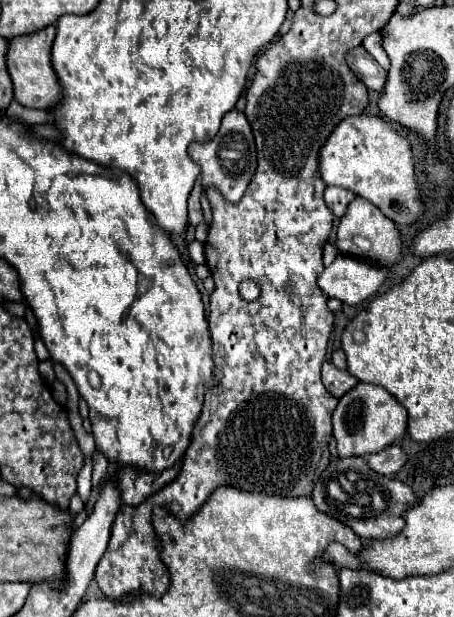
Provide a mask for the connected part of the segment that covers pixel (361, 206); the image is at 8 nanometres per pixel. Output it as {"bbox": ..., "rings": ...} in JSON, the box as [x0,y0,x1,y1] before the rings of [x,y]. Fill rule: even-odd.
{"bbox":[335,197,401,265],"rings":[[[357,197],[349,203],[345,215],[341,217],[335,245],[343,255],[373,259],[381,265],[393,265],[401,257],[401,241],[399,241],[399,231],[395,223],[387,219],[375,205],[371,205],[363,197]]]}

